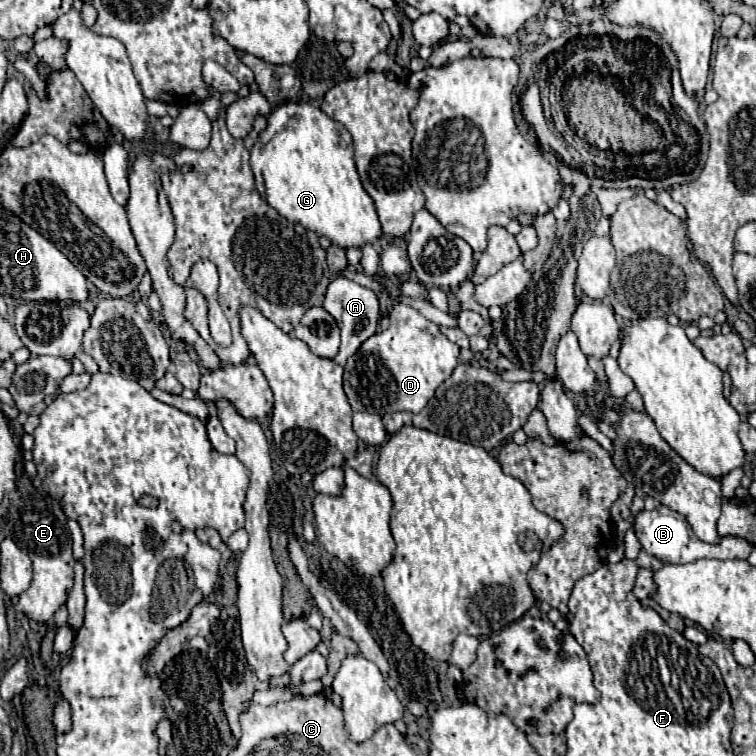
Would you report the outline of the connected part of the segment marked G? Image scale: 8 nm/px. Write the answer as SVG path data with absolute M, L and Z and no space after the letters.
M302 100L280 104L268 114L268 124L260 132L252 150L264 154L262 176L266 184L266 200L280 216L284 216L290 222L302 224L304 228L316 232L318 236L330 238L332 244L342 248L364 246L380 238L382 230L374 202L362 188L360 176L354 166L352 136L340 122L334 122L330 116L326 116L326 112Z

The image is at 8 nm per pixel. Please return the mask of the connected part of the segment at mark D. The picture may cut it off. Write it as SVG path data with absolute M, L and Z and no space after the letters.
M394 304L390 310L390 326L384 332L376 332L370 336L362 348L346 362L344 366L344 390L350 400L350 406L354 412L374 412L374 414L386 414L386 412L398 412L408 410L418 414L428 400L434 396L434 390L450 376L450 372L458 364L460 348L452 344L438 328L438 324L426 320L420 316L414 308L404 304Z

